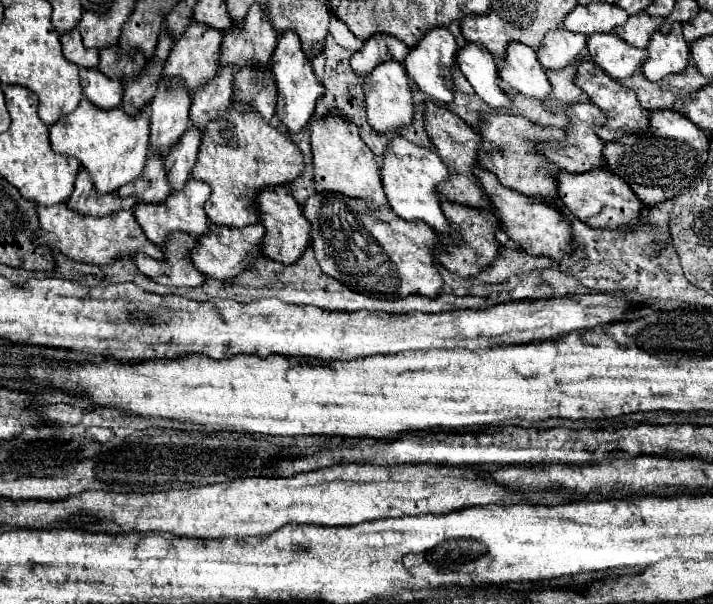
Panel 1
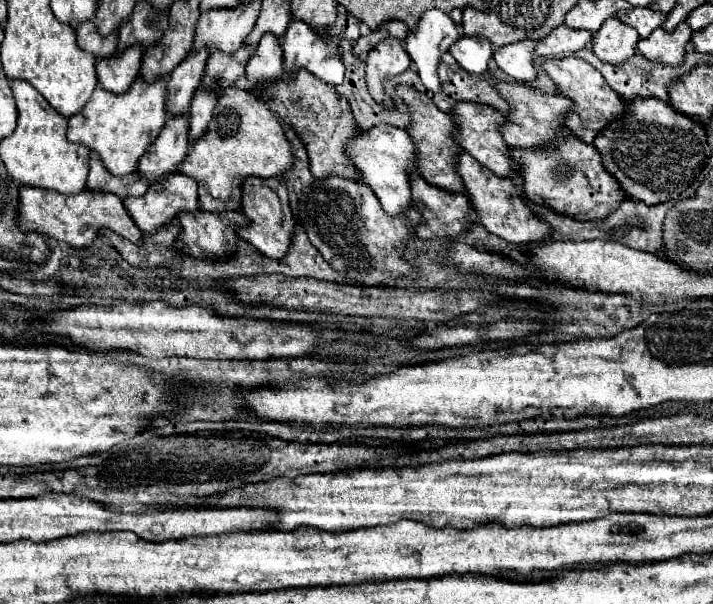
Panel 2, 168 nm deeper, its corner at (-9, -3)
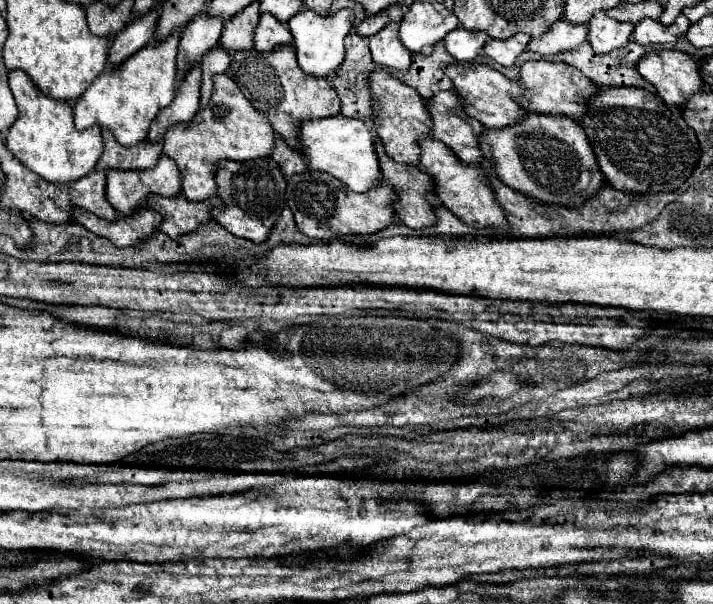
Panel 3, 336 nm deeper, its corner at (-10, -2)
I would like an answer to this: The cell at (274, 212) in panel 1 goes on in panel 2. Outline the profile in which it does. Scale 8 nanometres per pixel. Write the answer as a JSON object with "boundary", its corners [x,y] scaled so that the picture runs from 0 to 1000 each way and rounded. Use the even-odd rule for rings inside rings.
{"boundary":[[[346,293],[346,300],[341,300],[341,353],[352,373],[346,379],[338,379],[338,392],[380,429],[400,425],[414,392],[414,363],[403,329],[403,310],[386,293]]]}

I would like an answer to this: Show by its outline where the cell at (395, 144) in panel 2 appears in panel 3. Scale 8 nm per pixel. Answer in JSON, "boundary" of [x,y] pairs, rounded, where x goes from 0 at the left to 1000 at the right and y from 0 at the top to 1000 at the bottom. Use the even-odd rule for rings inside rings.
{"boundary":[[[449,195],[449,199],[429,199],[418,215],[421,255],[435,281],[449,281],[463,291],[471,291],[496,318],[513,318],[533,301],[533,275],[530,258],[522,245],[525,209],[516,199],[496,199],[496,195]]]}

